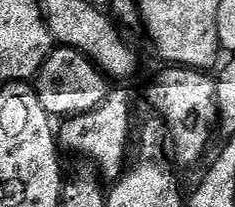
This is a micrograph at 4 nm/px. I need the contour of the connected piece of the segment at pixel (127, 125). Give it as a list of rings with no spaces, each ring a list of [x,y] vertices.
[[[112,89],[106,100],[97,108],[84,114],[71,115],[58,127],[57,141],[60,147],[66,153],[68,150],[71,154],[80,154],[81,157],[88,158],[96,166],[94,169],[104,179],[118,180],[122,178],[129,162],[127,145],[131,142],[131,110],[127,105],[130,102],[131,98],[125,91]]]

